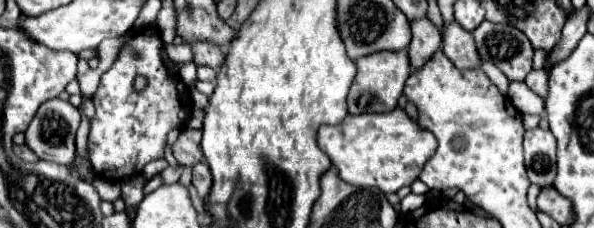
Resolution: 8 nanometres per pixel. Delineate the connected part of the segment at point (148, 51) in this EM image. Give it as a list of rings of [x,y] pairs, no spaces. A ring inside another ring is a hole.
[[[146,26],[124,44],[112,68],[102,74],[100,86],[92,96],[96,114],[90,120],[88,134],[90,162],[100,178],[124,180],[132,174],[140,174],[148,162],[164,158],[166,134],[174,128],[182,128],[188,118],[188,108],[192,108],[190,90],[178,76],[166,70],[160,54],[162,46],[160,28]],[[138,74],[148,78],[144,92],[136,92],[132,86]]]

